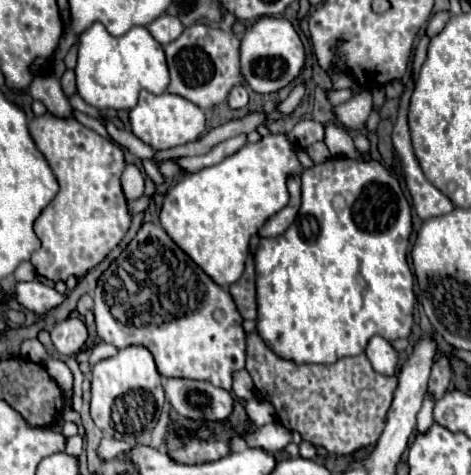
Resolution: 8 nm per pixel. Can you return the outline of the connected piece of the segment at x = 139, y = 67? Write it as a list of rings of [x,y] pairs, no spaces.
[[[93,22],[79,36],[75,76],[79,96],[99,110],[131,110],[137,106],[141,90],[163,94],[169,84],[163,46],[149,34],[147,28],[133,26],[123,36],[111,36],[101,22]]]

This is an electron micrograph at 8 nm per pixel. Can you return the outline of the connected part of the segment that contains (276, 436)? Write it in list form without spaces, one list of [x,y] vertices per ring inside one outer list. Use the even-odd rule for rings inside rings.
[[[271,422],[261,428],[255,428],[253,432],[245,432],[243,440],[251,448],[261,448],[269,454],[277,454],[291,442],[291,432],[279,422]]]

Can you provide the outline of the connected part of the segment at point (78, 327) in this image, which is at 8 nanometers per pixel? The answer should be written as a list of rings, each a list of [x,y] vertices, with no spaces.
[[[71,316],[51,330],[51,340],[61,356],[75,356],[85,348],[87,328],[79,318]]]

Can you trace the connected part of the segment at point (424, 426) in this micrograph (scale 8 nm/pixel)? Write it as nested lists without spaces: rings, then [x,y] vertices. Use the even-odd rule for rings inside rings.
[[[425,396],[423,406],[417,414],[417,432],[425,434],[425,432],[429,432],[431,426],[433,426],[433,400],[429,396]]]

